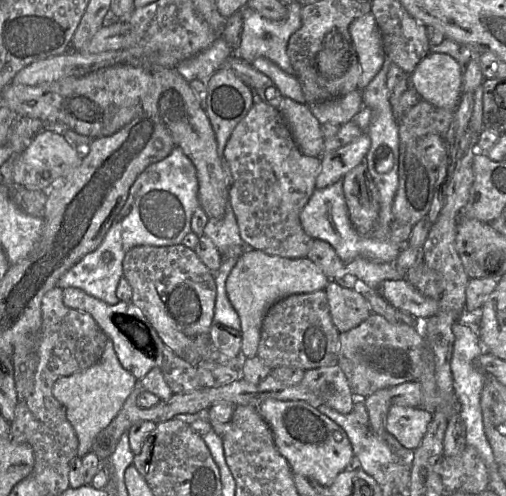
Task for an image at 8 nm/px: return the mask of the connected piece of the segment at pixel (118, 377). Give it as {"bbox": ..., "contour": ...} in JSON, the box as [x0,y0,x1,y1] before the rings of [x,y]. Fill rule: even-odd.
{"bbox":[52,340,137,458],"contour":[[[112,340],[106,342],[100,360],[88,369],[58,378],[52,394],[65,408],[66,417],[78,438],[77,456],[83,458],[91,451],[96,436],[105,429],[121,410],[133,391],[137,379],[118,360]]]}

